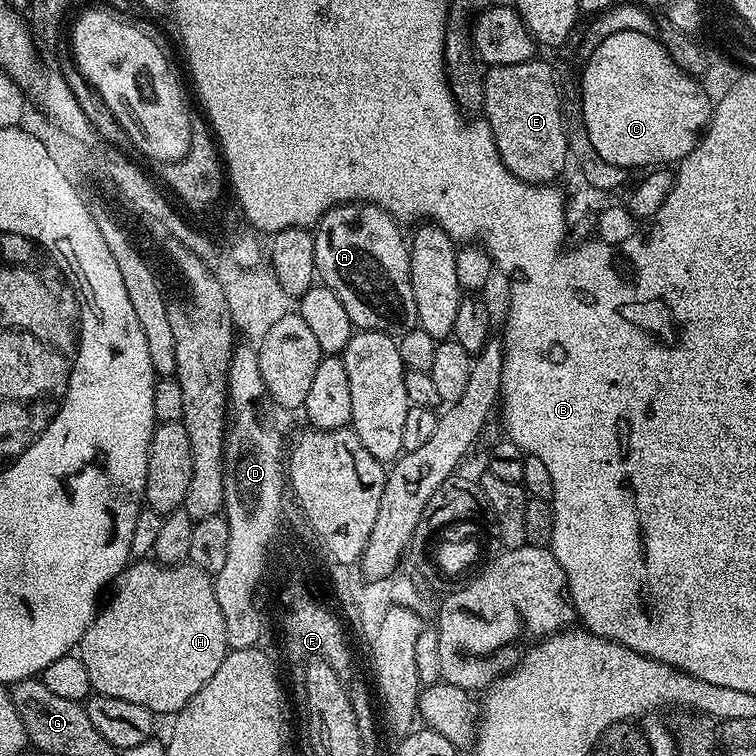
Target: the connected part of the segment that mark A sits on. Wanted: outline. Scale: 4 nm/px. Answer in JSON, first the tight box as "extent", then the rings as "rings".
{"extent":[315,202,418,338],"rings":[[[363,202],[336,204],[315,225],[316,275],[323,287],[338,294],[353,329],[399,338],[418,326],[410,282],[410,244],[399,226],[397,217],[377,204]]]}

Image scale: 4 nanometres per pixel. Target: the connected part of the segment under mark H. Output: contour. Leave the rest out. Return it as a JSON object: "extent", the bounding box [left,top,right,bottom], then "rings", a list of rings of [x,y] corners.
{"extent":[78,558,230,714],"rings":[[[140,558],[116,577],[111,592],[112,597],[103,601],[78,645],[93,693],[134,702],[134,706],[142,706],[153,714],[179,712],[214,678],[214,670],[222,666],[230,651],[213,577],[190,562],[162,564],[155,558]]]}

